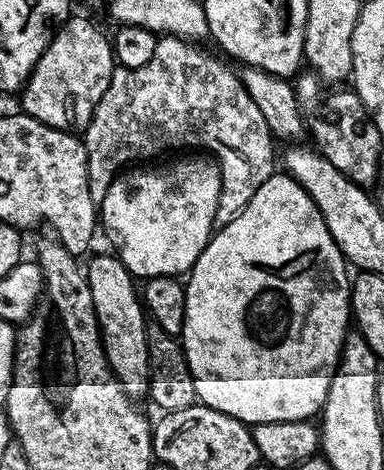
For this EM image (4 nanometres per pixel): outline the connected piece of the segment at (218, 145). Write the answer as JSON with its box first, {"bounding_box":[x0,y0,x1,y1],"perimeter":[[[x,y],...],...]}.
{"bounding_box":[84,35,276,229],"perimeter":[[[163,35],[156,46],[156,54],[152,54],[152,59],[145,66],[115,67],[108,82],[108,90],[104,90],[104,98],[100,98],[90,124],[84,130],[88,190],[94,201],[100,202],[104,194],[108,194],[108,186],[123,171],[124,166],[153,161],[150,159],[161,152],[178,154],[183,150],[201,150],[217,160],[222,168],[222,189],[216,206],[215,229],[228,226],[228,222],[232,222],[232,218],[236,218],[236,214],[240,214],[240,210],[252,202],[252,194],[256,194],[256,190],[260,190],[260,186],[264,186],[264,182],[275,175],[276,141],[270,135],[268,122],[264,122],[264,114],[260,114],[256,102],[252,102],[248,90],[242,85],[241,75],[237,71],[233,72],[225,64],[225,59],[222,60],[205,52],[197,43],[182,40],[179,36]]]}

